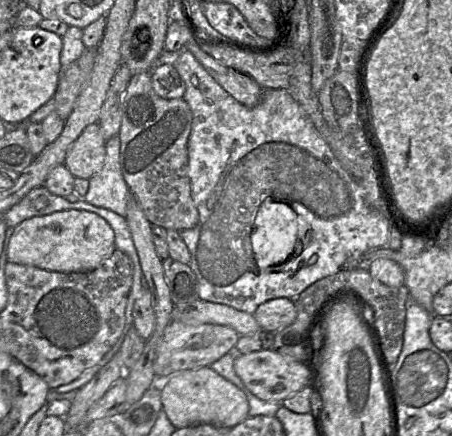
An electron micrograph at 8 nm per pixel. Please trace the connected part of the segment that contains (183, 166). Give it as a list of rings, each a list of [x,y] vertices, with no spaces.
[[[151,72],[131,77],[122,102],[120,166],[131,196],[150,224],[178,232],[194,228],[199,214],[191,195],[188,176],[188,140],[192,112],[181,99],[163,99],[153,90]]]

